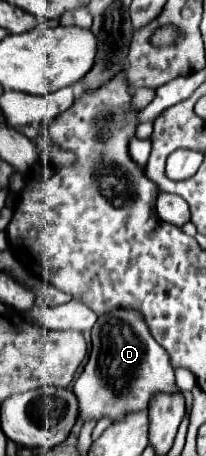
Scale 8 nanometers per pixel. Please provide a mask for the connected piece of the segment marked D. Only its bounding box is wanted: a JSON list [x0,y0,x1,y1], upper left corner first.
[72,312,180,422]

